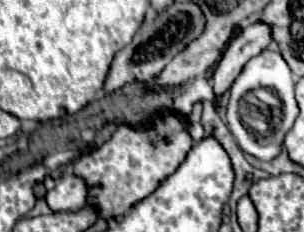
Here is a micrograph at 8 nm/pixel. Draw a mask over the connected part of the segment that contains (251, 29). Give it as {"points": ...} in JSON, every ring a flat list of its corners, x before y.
{"points":[[254,18,250,24,246,24,228,44,222,60,216,64,214,70,214,92,220,96,224,90,230,88,230,84,236,80,236,76,242,72,246,62,268,48,272,42,272,28,264,24,264,20]]}

